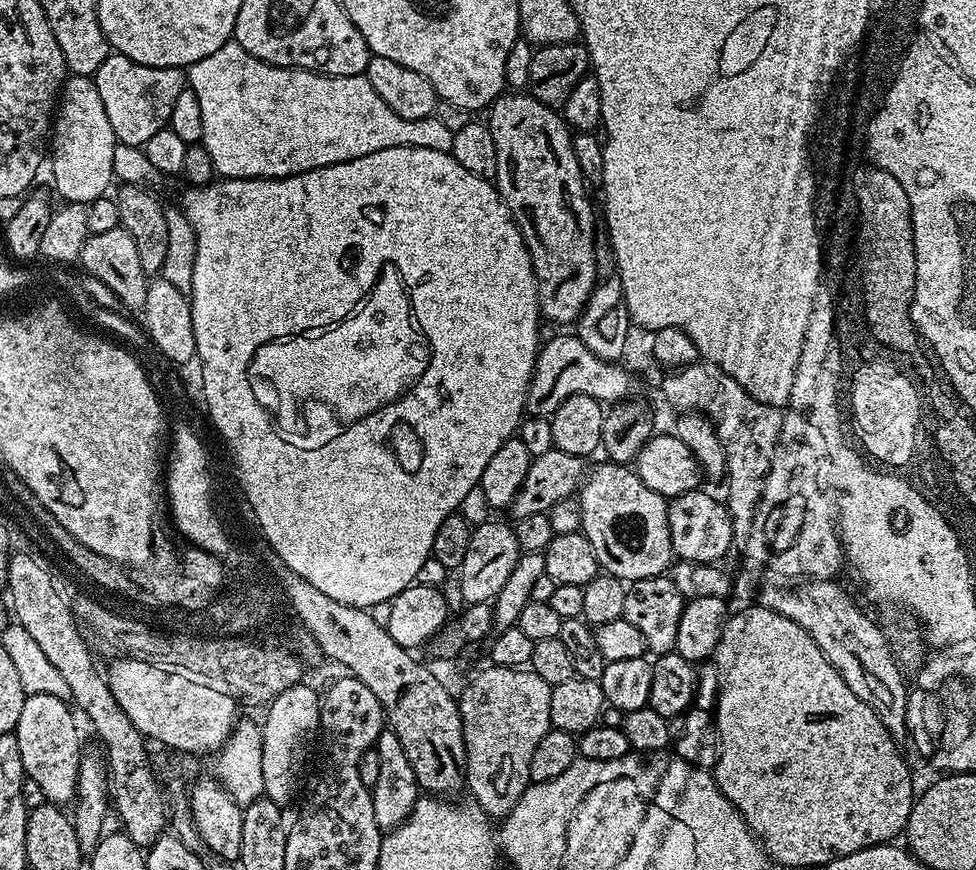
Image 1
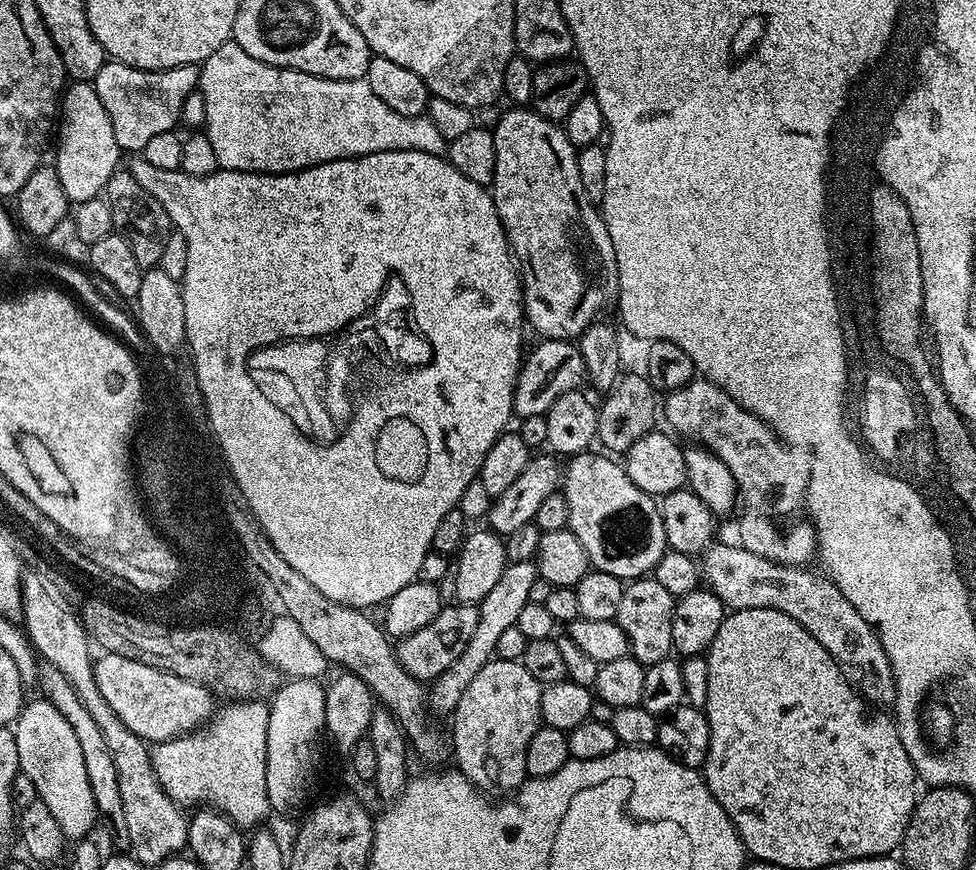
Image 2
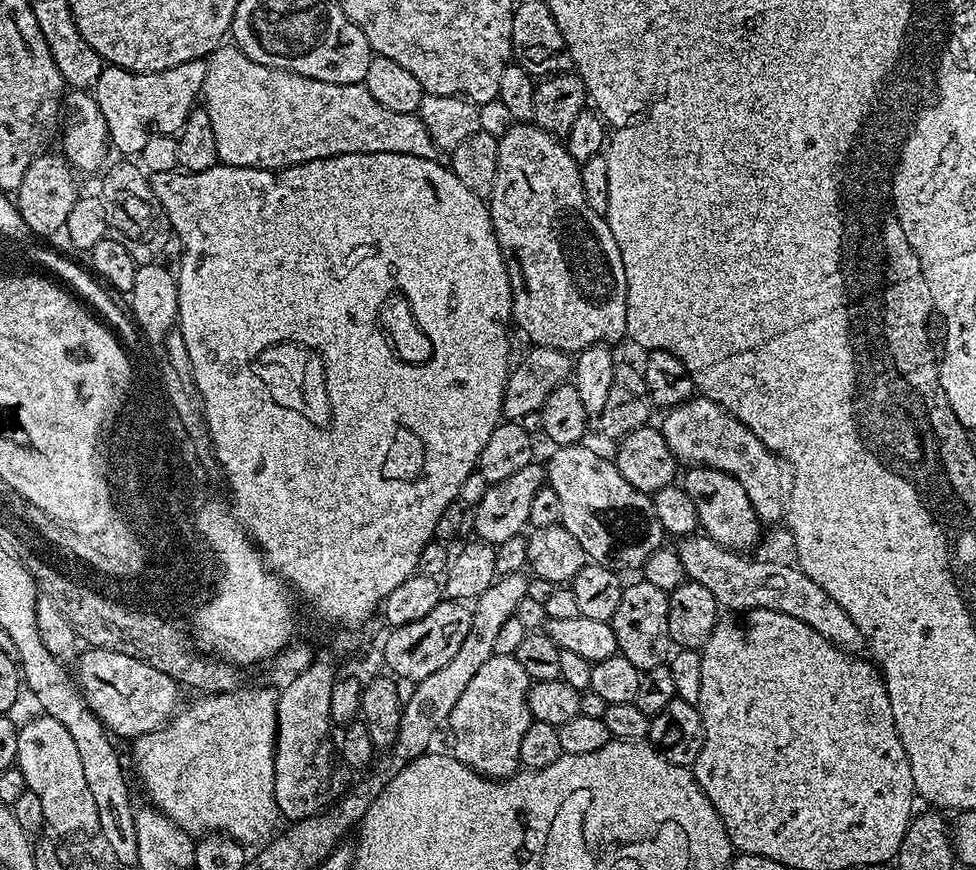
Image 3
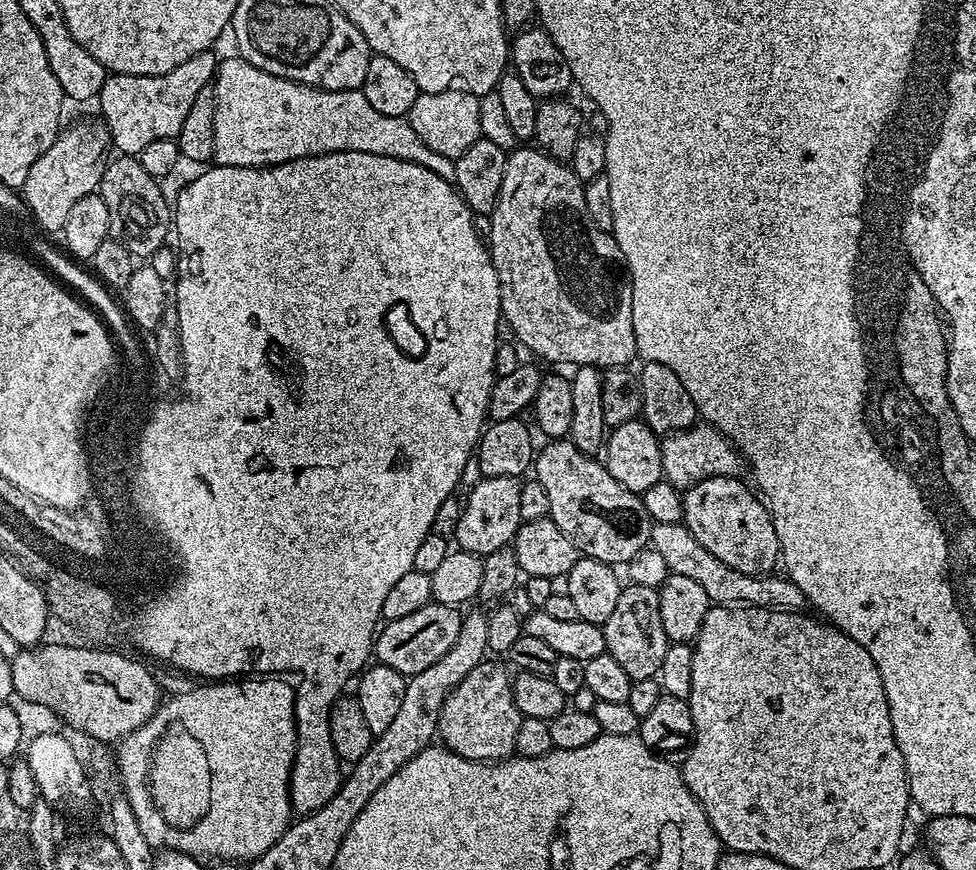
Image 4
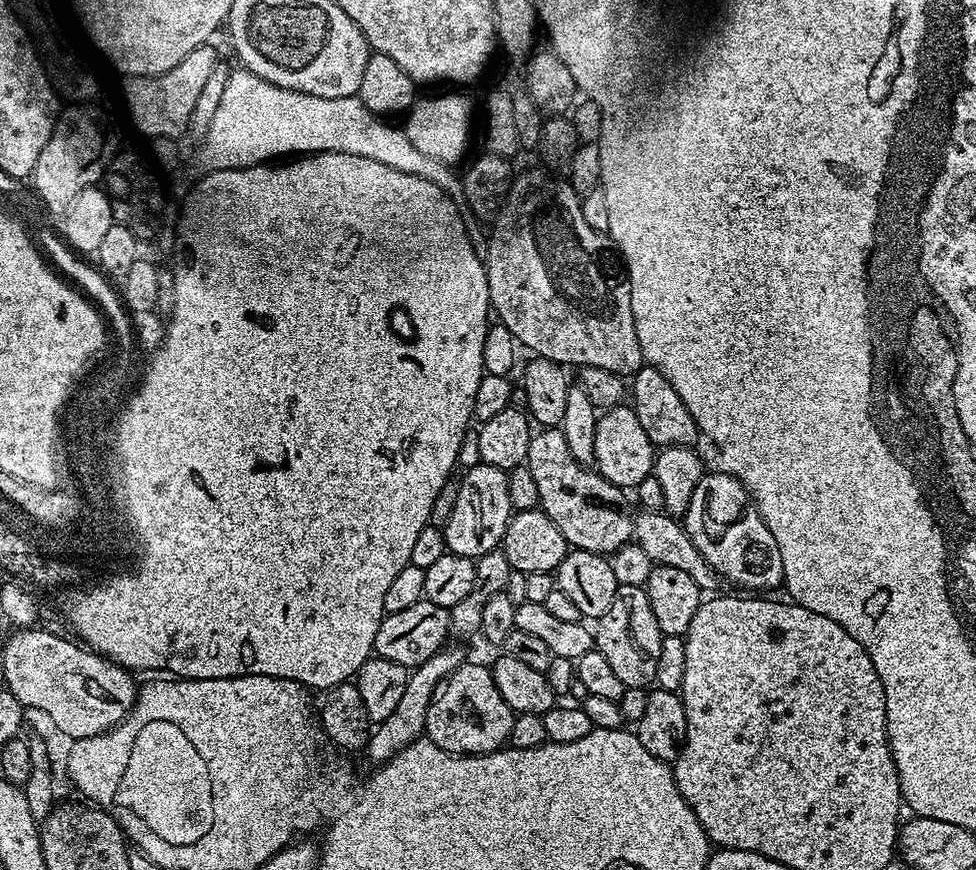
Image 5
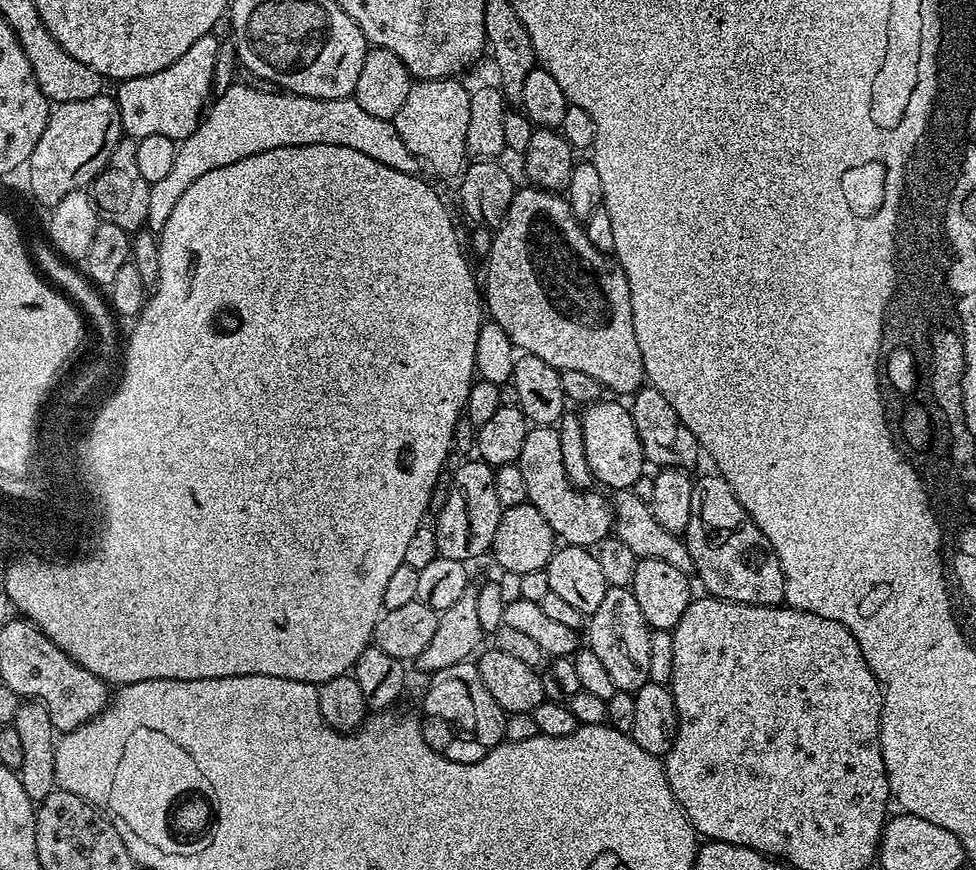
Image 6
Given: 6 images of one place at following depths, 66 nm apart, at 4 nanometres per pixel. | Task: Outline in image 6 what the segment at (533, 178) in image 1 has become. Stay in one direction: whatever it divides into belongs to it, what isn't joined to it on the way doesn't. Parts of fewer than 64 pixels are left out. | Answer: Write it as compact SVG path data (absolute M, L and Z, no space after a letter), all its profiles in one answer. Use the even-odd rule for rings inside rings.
M524 186L517 191L512 199L508 217L499 228L495 229L492 249L488 252L488 281L483 281L482 292L486 297L486 312L491 323L502 326L513 344L521 353L542 358L542 362L550 362L550 366L566 370L582 370L582 374L590 374L590 378L598 378L609 393L628 392L635 394L645 387L646 377L642 366L642 350L638 350L638 338L634 338L634 318L630 306L630 286L626 274L607 251L599 252L596 244L584 233L585 225L574 218L574 210L570 210L567 199L563 195L547 192L535 186Z

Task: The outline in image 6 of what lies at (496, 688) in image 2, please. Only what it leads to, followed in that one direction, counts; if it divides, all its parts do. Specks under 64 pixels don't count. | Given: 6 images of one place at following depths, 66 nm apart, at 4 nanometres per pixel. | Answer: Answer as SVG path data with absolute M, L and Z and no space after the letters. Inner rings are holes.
M463 660L454 666L446 666L446 670L438 670L431 673L428 684L428 693L424 696L424 716L422 715L422 727L424 741L436 752L441 752L446 758L450 758L459 764L473 764L478 762L492 748L497 748L505 739L504 722L506 713L498 702L494 702L490 690L486 690L482 683L482 674L478 674L475 663Z

